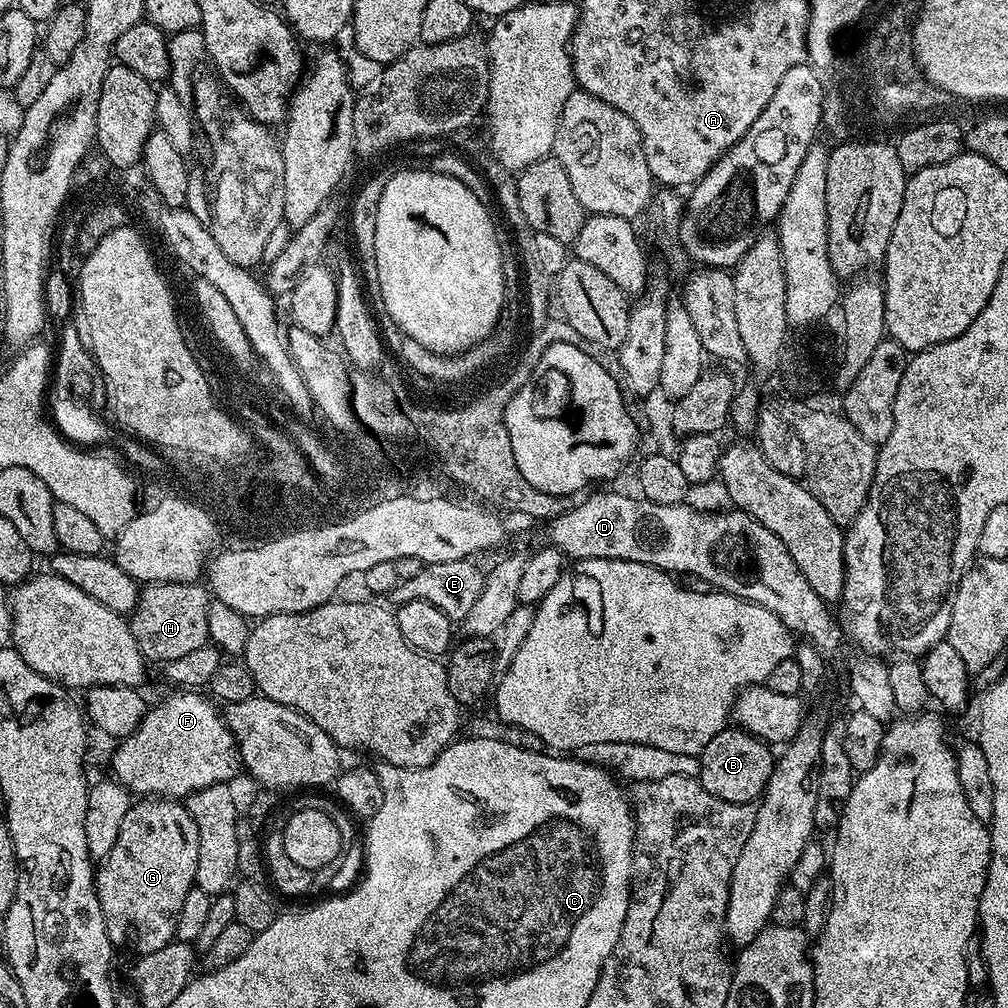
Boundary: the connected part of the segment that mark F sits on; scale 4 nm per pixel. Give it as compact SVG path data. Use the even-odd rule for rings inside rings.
M176 690L173 693L173 696L158 701L153 708L151 705L145 711L138 730L123 737L117 743L120 745L112 756L111 775L119 780L129 793L140 798L186 798L191 792L197 792L206 786L228 784L242 772L240 749L236 746L236 740L228 729L221 709L199 691Z

